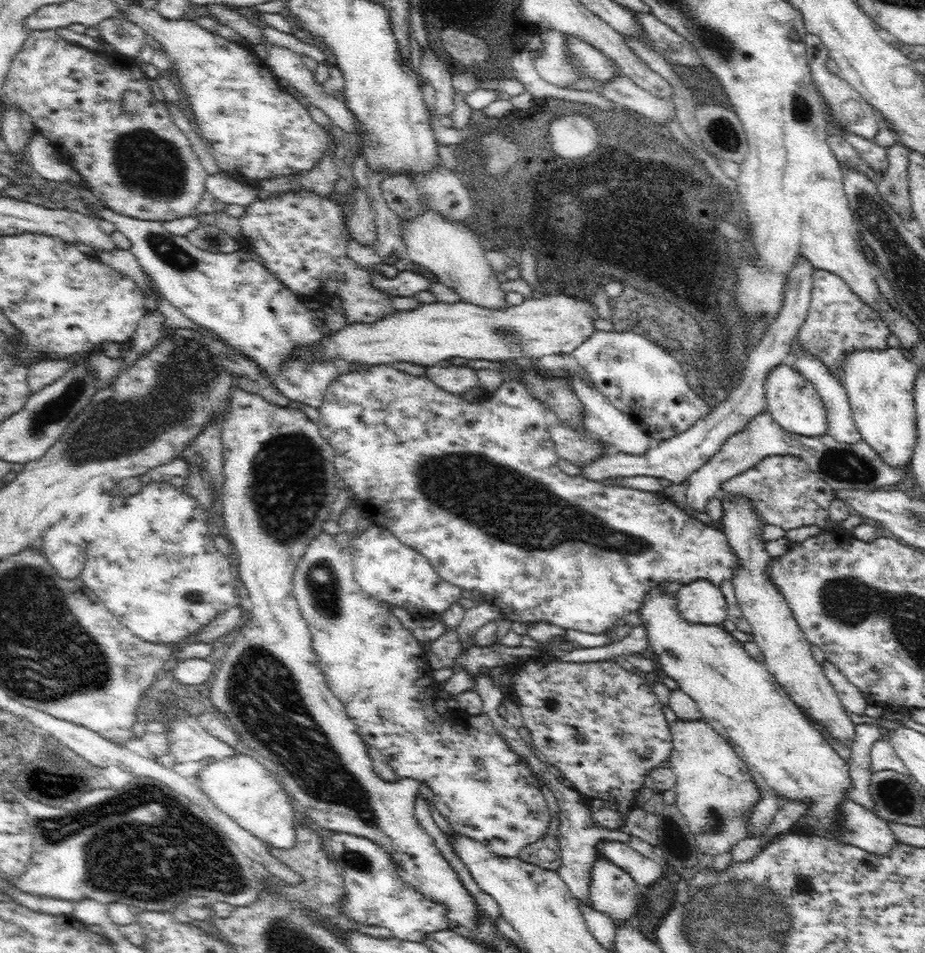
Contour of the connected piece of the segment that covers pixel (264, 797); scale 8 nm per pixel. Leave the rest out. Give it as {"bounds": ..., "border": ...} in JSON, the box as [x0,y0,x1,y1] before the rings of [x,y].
{"bounds":[199,754,296,848],"border":[[[240,754],[234,760],[220,760],[220,762],[212,762],[210,766],[206,766],[204,770],[204,778],[199,782],[201,789],[206,796],[214,802],[214,804],[232,817],[241,828],[251,832],[257,836],[262,842],[271,844],[276,848],[292,848],[296,844],[296,835],[293,834],[294,808],[290,804],[288,795],[284,792],[282,785],[278,782],[278,777],[270,770],[267,770],[260,762],[254,758],[248,758],[244,754]]]}

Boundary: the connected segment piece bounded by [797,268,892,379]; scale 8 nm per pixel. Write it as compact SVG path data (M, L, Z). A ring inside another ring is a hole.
M814 268L811 293L808 314L804 316L804 324L800 326L797 338L799 344L812 353L812 357L826 364L837 379L840 379L840 364L847 353L888 348L886 336L890 336L892 331L888 330L884 319L880 319L880 315L868 304L861 302L839 276Z

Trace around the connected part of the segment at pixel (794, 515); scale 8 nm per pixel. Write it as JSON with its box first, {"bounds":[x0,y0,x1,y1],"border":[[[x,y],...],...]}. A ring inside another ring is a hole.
{"bounds":[726,456,835,531],"border":[[[764,456],[752,468],[726,482],[728,492],[743,492],[755,505],[755,512],[765,524],[780,526],[785,531],[800,526],[818,525],[822,530],[834,528],[828,508],[835,499],[833,488],[823,481],[802,459],[792,456]]]}

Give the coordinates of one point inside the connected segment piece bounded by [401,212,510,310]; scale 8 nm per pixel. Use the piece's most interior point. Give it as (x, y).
(450, 250)

